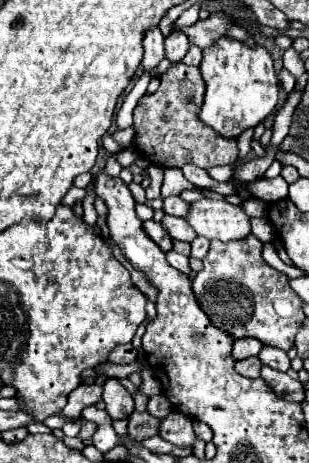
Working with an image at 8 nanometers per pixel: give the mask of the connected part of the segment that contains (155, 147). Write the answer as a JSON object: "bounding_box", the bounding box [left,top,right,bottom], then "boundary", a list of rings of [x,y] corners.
{"bounding_box":[134,64,238,170],"boundary":[[[178,64],[178,68],[172,68],[170,74],[166,72],[162,76],[158,94],[142,96],[134,110],[134,128],[136,128],[134,142],[138,146],[138,154],[162,168],[170,166],[180,168],[184,164],[194,164],[198,168],[208,170],[212,166],[234,164],[238,160],[236,140],[228,140],[214,134],[210,126],[198,120],[202,100],[204,100],[204,80],[196,66]]]}

